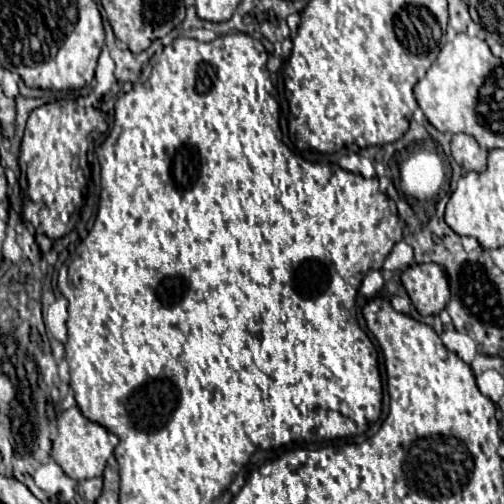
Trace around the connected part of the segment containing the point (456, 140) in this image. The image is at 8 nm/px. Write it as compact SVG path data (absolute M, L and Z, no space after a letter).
M455 134L451 140L451 154L465 170L483 172L487 166L487 150L483 150L473 136Z

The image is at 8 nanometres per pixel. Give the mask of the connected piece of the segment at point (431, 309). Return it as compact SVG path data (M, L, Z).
M411 264L401 282L421 316L441 312L449 302L449 284L439 264Z

